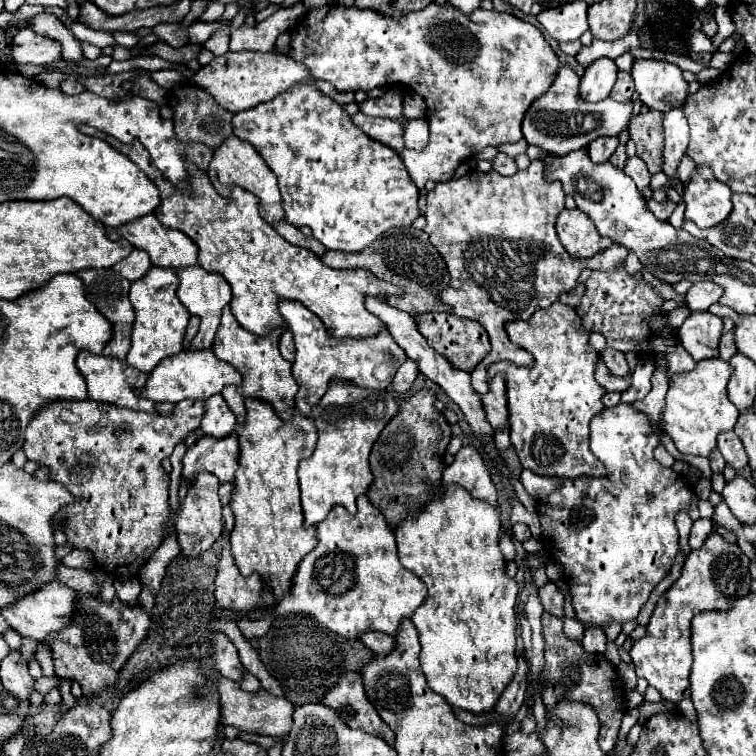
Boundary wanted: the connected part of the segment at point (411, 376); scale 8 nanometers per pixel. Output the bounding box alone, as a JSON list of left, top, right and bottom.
[393,360,417,394]

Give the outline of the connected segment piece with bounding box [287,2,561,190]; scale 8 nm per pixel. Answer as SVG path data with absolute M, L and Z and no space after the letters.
M337 2L317 10L309 10L291 34L291 48L287 56L307 66L309 74L317 80L331 82L337 90L373 90L399 86L401 90L417 92L427 102L429 120L429 144L425 150L403 150L401 158L407 166L411 180L419 190L427 180L447 182L459 164L473 158L487 146L501 146L507 142L519 142L523 138L521 122L527 108L543 96L553 84L561 62L555 50L545 40L543 32L533 24L505 12L481 10L473 14L461 14L453 6L429 4L423 10L405 16L403 20L385 18L373 10L361 10L357 6L345 8Z

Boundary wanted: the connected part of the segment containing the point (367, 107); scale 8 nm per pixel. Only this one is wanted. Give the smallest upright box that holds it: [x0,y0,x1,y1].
[359,90,403,118]

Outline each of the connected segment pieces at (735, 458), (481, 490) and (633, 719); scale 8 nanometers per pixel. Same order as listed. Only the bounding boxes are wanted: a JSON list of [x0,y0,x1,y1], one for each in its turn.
[[717,432,749,470],[443,446,499,510],[617,708,639,748]]

